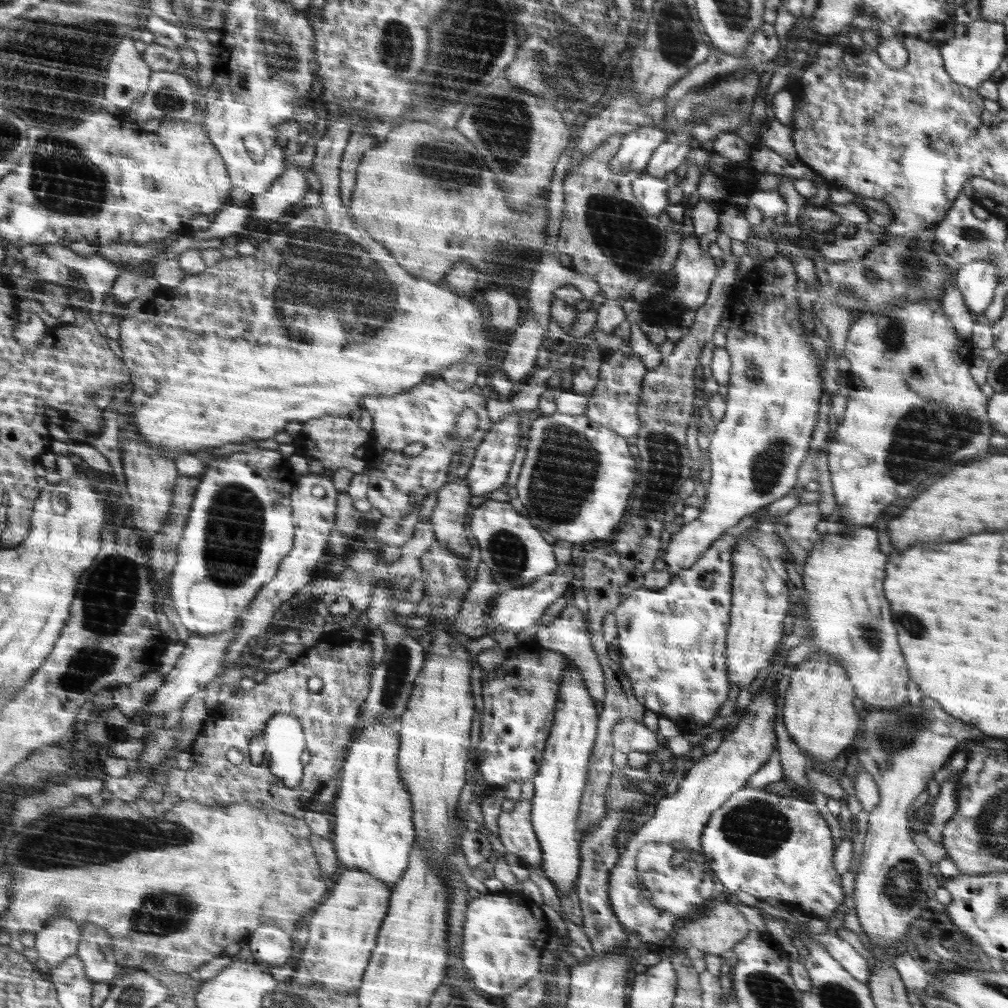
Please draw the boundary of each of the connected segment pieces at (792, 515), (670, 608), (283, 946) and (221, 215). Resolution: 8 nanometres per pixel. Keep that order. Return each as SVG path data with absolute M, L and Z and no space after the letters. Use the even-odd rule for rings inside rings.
M798 504L786 516L788 536L796 542L812 539L815 534L816 524L822 520L821 515L818 504Z
M747 531L721 535L696 564L675 574L668 586L662 589L638 588L614 609L618 636L613 644L618 649L620 665L632 685L636 700L662 718L669 718L684 734L704 728L716 718L718 708L726 702L730 692L725 642L730 626L731 556L745 534Z
M272 923L259 926L248 944L254 960L266 962L264 966L283 966L296 946L293 935Z
M253 196L248 203L235 204L232 201L214 216L214 224L208 230L192 230L194 238L198 242L212 240L213 238L224 238L234 235L248 222L251 218L251 204L253 203Z

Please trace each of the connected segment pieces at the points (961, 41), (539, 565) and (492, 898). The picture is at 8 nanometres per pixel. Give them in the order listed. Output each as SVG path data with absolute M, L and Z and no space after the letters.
M982 18L972 23L966 24L967 31L960 38L949 38L941 45L941 54L944 57L946 71L952 75L954 82L962 86L968 86L972 90L990 79L992 72L998 68L1000 60L1006 54L1006 36L1004 36L1004 26L1002 24L990 24L988 18Z
M482 499L475 502L469 513L468 534L476 538L481 562L500 591L532 585L538 577L555 571L556 559L552 546L546 544L542 534L538 534L538 530L534 530L530 523L508 501Z
M522 893L481 894L468 903L463 929L463 965L472 982L492 996L516 992L538 974L540 954L547 948L548 926L542 910Z

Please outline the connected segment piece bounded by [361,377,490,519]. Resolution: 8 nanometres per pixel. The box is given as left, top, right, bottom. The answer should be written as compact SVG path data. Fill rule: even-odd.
M439 377L430 381L430 384L424 382L405 393L394 396L376 394L364 398L362 409L370 413L374 422L374 438L369 439L370 446L365 446L365 457L361 458L369 474L367 500L382 512L383 517L399 519L408 516L423 504L430 492L444 488L454 454L467 448L476 449L485 440L490 427L486 400L474 398L474 392L470 392L470 389L458 392L446 383ZM467 408L478 415L477 429L465 439L453 441L451 432L456 419ZM412 442L422 442L424 448L419 455L404 458L400 452Z

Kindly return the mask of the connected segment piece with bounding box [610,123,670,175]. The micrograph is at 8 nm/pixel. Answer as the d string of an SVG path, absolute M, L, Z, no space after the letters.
M654 123L644 125L626 134L621 150L610 162L613 173L644 172L654 150L668 140L668 130Z

